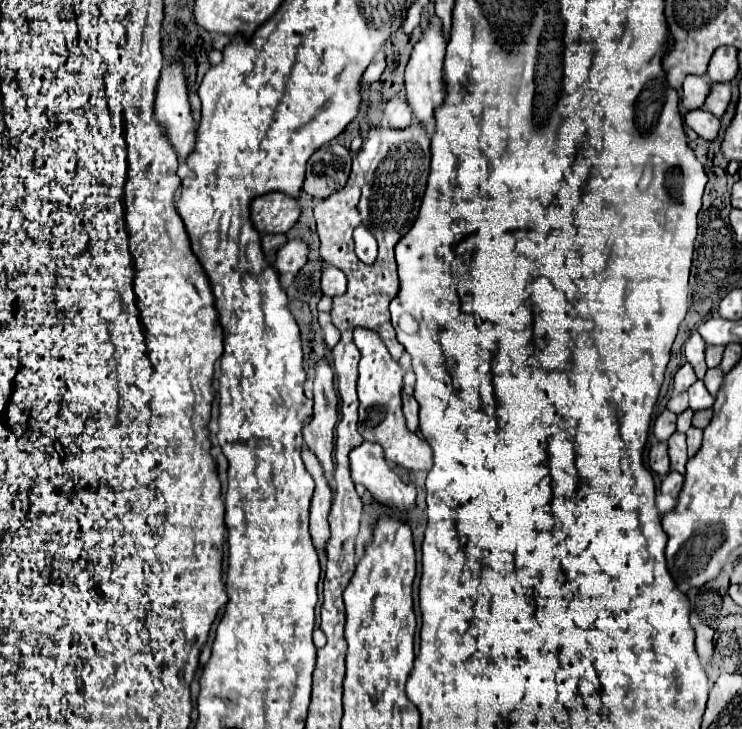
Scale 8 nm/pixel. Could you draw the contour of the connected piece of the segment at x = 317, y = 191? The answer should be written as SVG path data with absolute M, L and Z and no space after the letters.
M338 143L322 145L308 159L304 191L310 197L326 199L340 191L350 175L350 151Z

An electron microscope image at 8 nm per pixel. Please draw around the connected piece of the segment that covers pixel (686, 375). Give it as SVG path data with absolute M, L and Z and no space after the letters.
M686 363L686 365L682 365L682 367L676 371L676 375L674 375L674 391L676 391L676 393L686 391L694 381L696 381L694 369L692 369L690 363Z

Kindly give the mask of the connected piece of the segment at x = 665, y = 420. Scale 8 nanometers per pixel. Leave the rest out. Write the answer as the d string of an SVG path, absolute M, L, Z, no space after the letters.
M666 409L666 411L662 411L662 413L656 417L652 433L654 433L654 437L656 437L658 441L668 441L668 437L670 437L674 431L676 431L676 415Z

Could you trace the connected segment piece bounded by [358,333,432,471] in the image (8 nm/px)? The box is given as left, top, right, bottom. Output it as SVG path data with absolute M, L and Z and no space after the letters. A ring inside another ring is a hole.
M374 333L374 341L370 341L368 347L368 361L360 361L360 377L358 377L358 397L360 397L360 421L358 431L366 441L380 443L384 449L384 457L404 469L424 469L430 471L432 467L432 451L430 445L418 437L416 433L408 431L406 419L402 415L402 369L400 365L390 357L386 345ZM366 423L376 423L374 427Z

